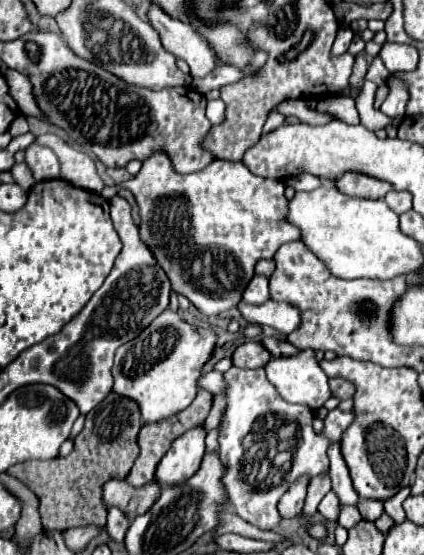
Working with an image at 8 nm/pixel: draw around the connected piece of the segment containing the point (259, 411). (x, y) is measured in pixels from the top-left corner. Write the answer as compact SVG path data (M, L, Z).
M231 367L223 373L225 379L225 411L219 431L219 457L225 465L221 483L225 485L229 507L247 523L271 531L281 523L277 503L283 493L299 477L319 477L329 471L327 449L341 439L345 427L353 421L353 413L339 409L329 411L323 431L315 433L311 427L313 411L305 405L291 405L281 399L275 387L267 381L263 369Z

